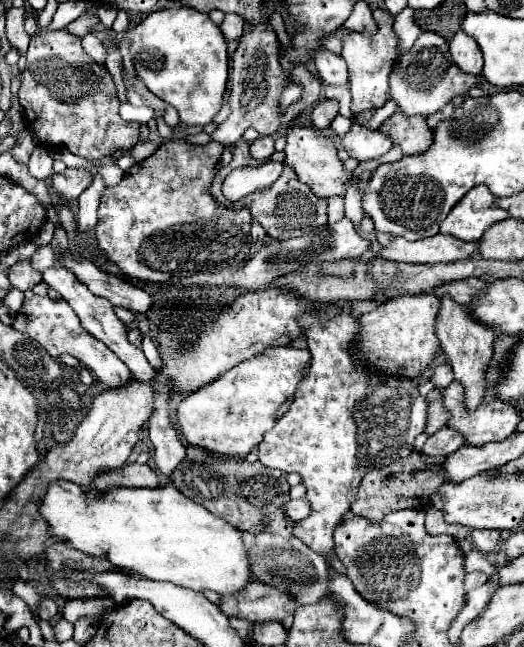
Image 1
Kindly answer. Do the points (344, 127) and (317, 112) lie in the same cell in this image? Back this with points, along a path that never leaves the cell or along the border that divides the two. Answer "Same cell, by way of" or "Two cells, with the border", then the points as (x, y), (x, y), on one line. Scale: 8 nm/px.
Two cells, with the border (330, 128), (330, 125), (332, 124), (334, 117), (336, 117), (336, 115), (339, 114)

